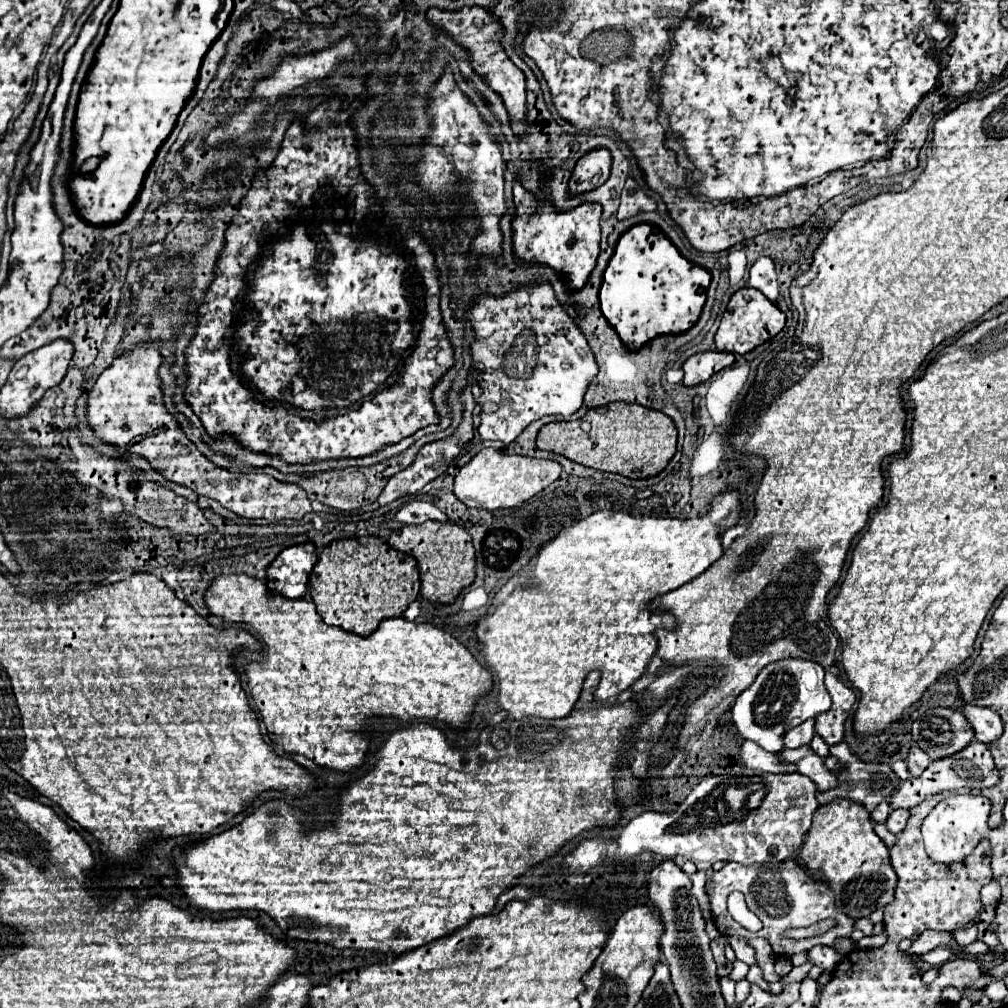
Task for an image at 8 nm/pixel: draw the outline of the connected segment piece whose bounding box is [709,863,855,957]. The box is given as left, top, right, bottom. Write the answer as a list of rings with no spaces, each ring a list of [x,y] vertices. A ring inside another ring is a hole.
[[[725,863],[725,867],[721,871],[715,871],[711,885],[709,885],[713,921],[719,929],[719,933],[723,933],[723,935],[739,935],[739,937],[745,937],[745,939],[753,939],[753,937],[767,939],[769,945],[773,947],[775,955],[791,957],[799,951],[809,951],[815,945],[833,947],[833,941],[837,941],[837,937],[851,937],[851,931],[855,927],[855,919],[845,917],[845,913],[841,913],[835,907],[833,891],[827,889],[827,887],[829,885],[825,881],[811,877],[797,863],[795,863],[795,869],[785,869],[785,867],[779,867],[779,865],[749,865],[747,867],[747,865],[741,865],[741,863]],[[733,891],[741,891],[745,895],[747,907],[763,921],[763,929],[759,933],[745,931],[729,915],[727,897]],[[823,919],[835,919],[837,927],[827,931],[825,935],[819,935],[819,937],[813,937],[813,939],[803,939],[803,941],[793,941],[793,939],[781,937],[781,933],[785,933],[787,929],[809,927],[809,925],[823,921]]]

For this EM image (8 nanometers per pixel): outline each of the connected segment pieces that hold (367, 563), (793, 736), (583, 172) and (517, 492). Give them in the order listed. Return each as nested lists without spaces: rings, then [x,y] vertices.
[[[359,537],[359,539],[339,539],[327,545],[315,569],[309,577],[309,591],[317,605],[317,613],[327,625],[337,625],[343,631],[357,635],[371,635],[383,619],[403,615],[407,605],[413,603],[419,595],[419,569],[417,561],[409,555],[401,555],[397,549],[387,545],[381,537]]]
[[[809,719],[797,727],[793,727],[787,735],[785,735],[785,747],[787,749],[797,749],[801,745],[809,745],[809,741],[815,735],[815,719]]]
[[[595,149],[581,157],[573,169],[573,177],[569,181],[569,195],[581,195],[591,189],[601,187],[611,169],[611,155],[607,149]]]
[[[481,449],[467,465],[463,465],[455,475],[455,489],[459,501],[467,507],[483,507],[489,511],[503,507],[517,507],[531,499],[561,475],[561,465],[551,459],[535,459],[523,455],[507,455],[497,449]]]

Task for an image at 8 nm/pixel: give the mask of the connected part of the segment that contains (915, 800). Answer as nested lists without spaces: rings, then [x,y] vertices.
[[[973,741],[973,745],[965,747],[961,753],[947,757],[947,759],[937,759],[931,761],[929,767],[923,771],[921,777],[915,779],[907,779],[899,785],[899,789],[891,795],[891,809],[911,809],[915,805],[919,805],[925,797],[941,793],[941,791],[953,791],[953,789],[961,789],[961,787],[971,787],[971,789],[981,789],[981,787],[993,787],[997,785],[997,781],[1001,779],[1001,775],[995,769],[991,751],[985,743]]]

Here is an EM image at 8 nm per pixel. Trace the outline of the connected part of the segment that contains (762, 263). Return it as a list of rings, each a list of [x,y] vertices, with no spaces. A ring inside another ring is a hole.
[[[759,257],[753,263],[751,275],[749,275],[749,285],[755,287],[755,289],[759,289],[773,303],[779,299],[777,271],[775,271],[775,263],[769,257]]]

